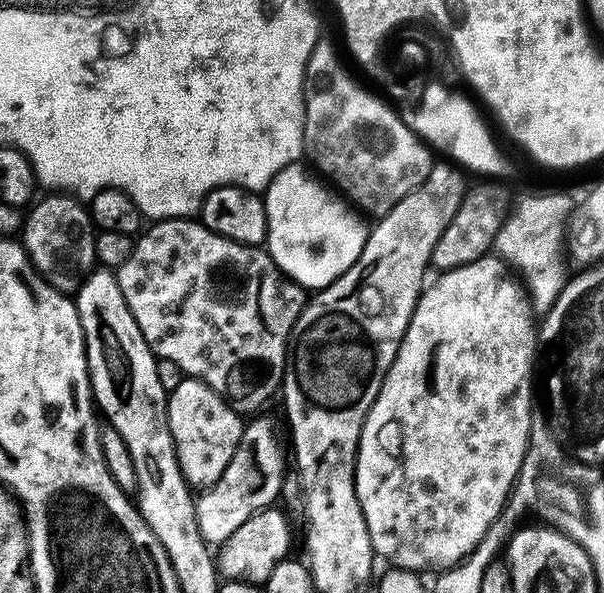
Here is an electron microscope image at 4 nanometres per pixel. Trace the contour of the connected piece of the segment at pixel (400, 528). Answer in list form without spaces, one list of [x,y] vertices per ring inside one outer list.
[[[488,253],[481,259],[475,259],[452,271],[442,272],[435,284],[424,286],[415,311],[399,342],[399,352],[387,370],[381,389],[369,409],[363,422],[359,451],[355,455],[355,492],[361,505],[361,513],[365,517],[367,532],[371,538],[371,546],[376,556],[384,555],[392,559],[396,568],[404,568],[414,573],[423,573],[426,567],[448,569],[462,563],[485,540],[487,530],[506,506],[508,495],[515,486],[522,469],[523,458],[526,457],[528,443],[531,440],[531,362],[537,359],[537,327],[531,324],[533,303],[525,290],[507,272],[508,264],[502,258]]]

